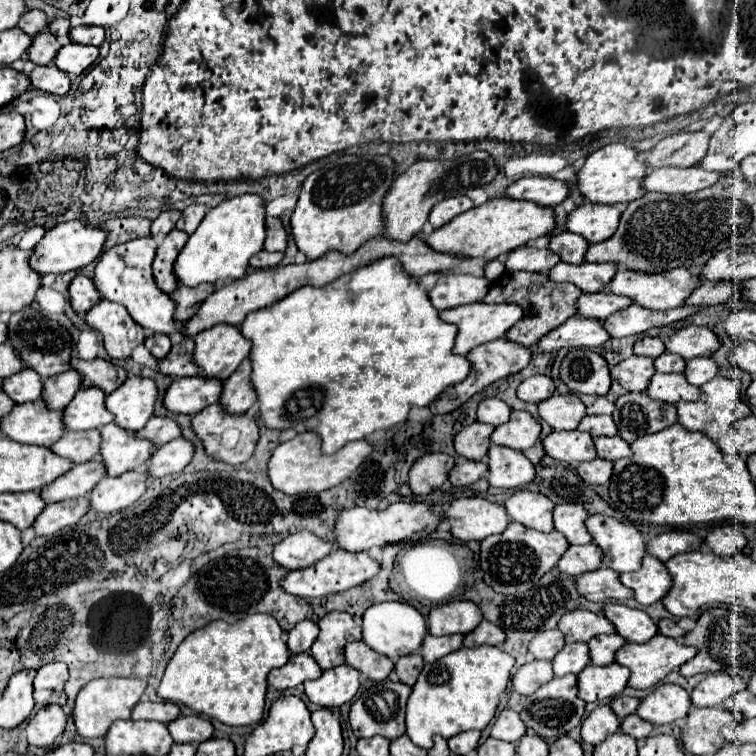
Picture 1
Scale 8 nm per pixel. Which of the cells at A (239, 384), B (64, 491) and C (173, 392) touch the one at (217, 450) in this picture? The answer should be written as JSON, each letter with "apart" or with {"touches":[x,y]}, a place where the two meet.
{"A":{"touches":[226,412]},"B":"apart","C":{"touches":[204,408]}}

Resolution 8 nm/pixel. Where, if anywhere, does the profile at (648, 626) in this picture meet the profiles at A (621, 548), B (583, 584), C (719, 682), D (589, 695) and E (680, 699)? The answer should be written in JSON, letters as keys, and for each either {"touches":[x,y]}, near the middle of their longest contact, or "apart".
{"A":"apart","B":{"touches":[614,602]},"C":"apart","D":"apart","E":"apart"}

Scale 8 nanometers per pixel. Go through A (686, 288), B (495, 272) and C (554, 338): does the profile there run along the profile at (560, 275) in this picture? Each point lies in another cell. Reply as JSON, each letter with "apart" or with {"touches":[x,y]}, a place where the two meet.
{"A":{"touches":[610,280]},"B":"apart","C":"apart"}

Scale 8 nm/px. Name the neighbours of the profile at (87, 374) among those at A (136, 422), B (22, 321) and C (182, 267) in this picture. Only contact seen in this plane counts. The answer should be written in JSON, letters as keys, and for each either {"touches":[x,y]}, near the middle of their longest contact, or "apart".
{"A":{"touches":[118,386]},"B":{"touches":[69,361]},"C":"apart"}

